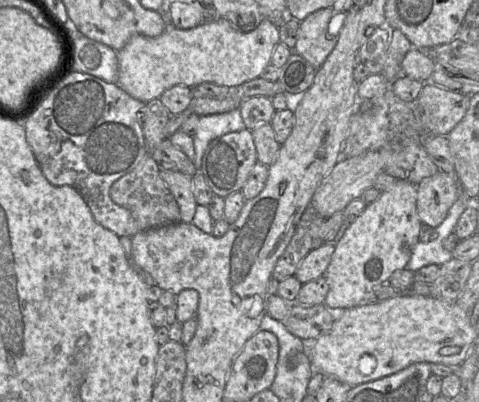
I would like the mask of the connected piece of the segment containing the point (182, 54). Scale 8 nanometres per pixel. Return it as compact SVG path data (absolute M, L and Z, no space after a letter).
M224 17L186 30L168 26L158 37L133 36L125 47L117 52L117 84L131 97L144 103L159 99L166 90L175 85L194 88L201 83L211 82L236 89L243 83L260 77L263 70L271 63L273 51L279 42L279 28L268 20L263 20L251 32L242 32L238 25L232 25Z

